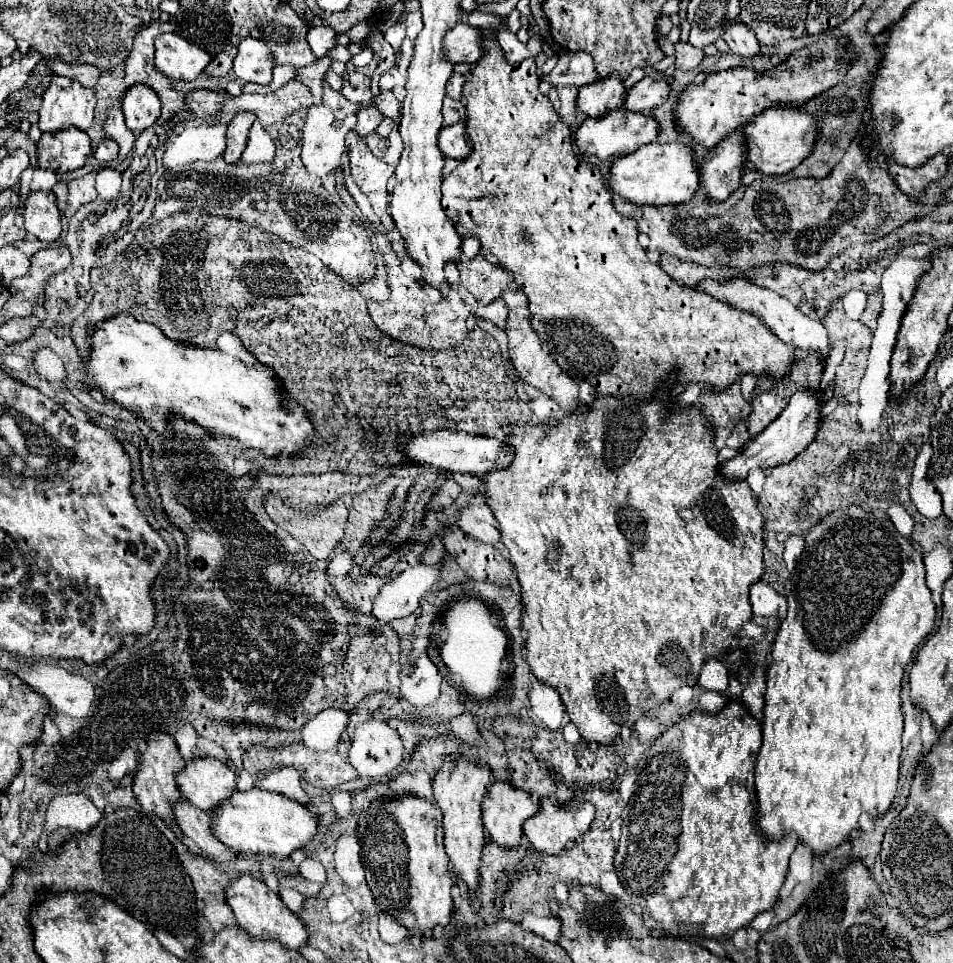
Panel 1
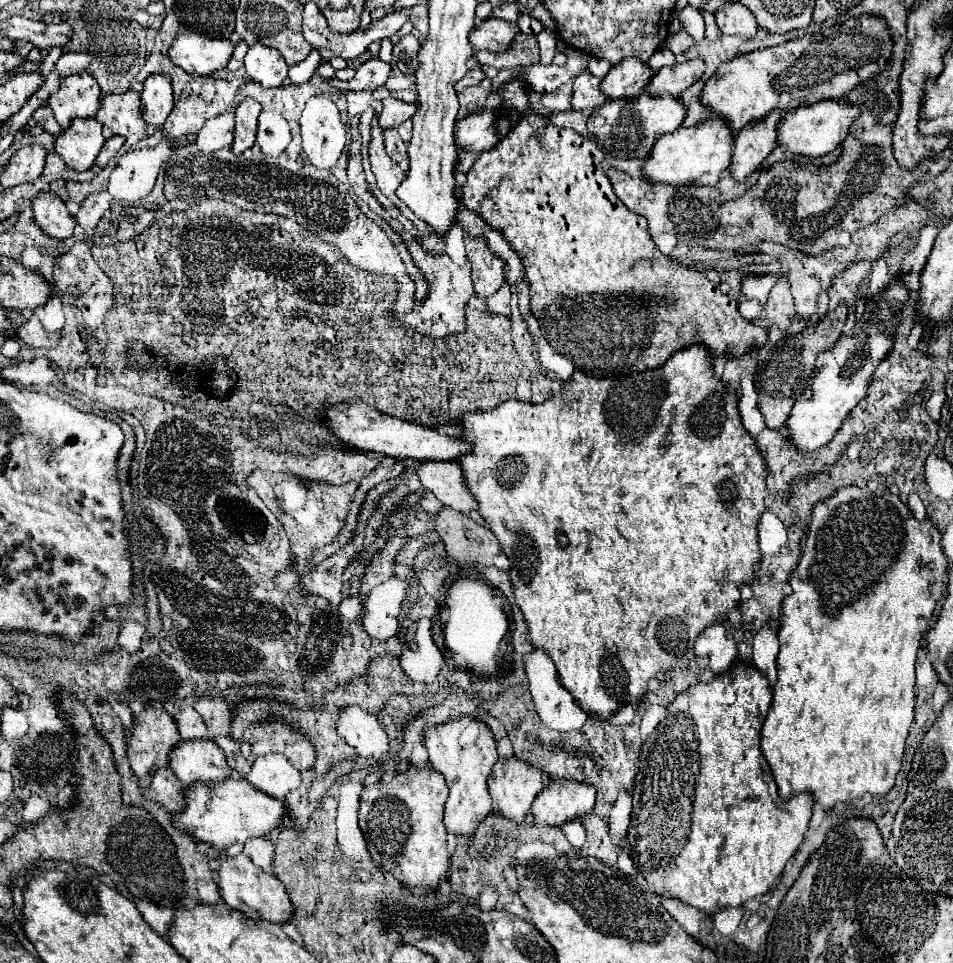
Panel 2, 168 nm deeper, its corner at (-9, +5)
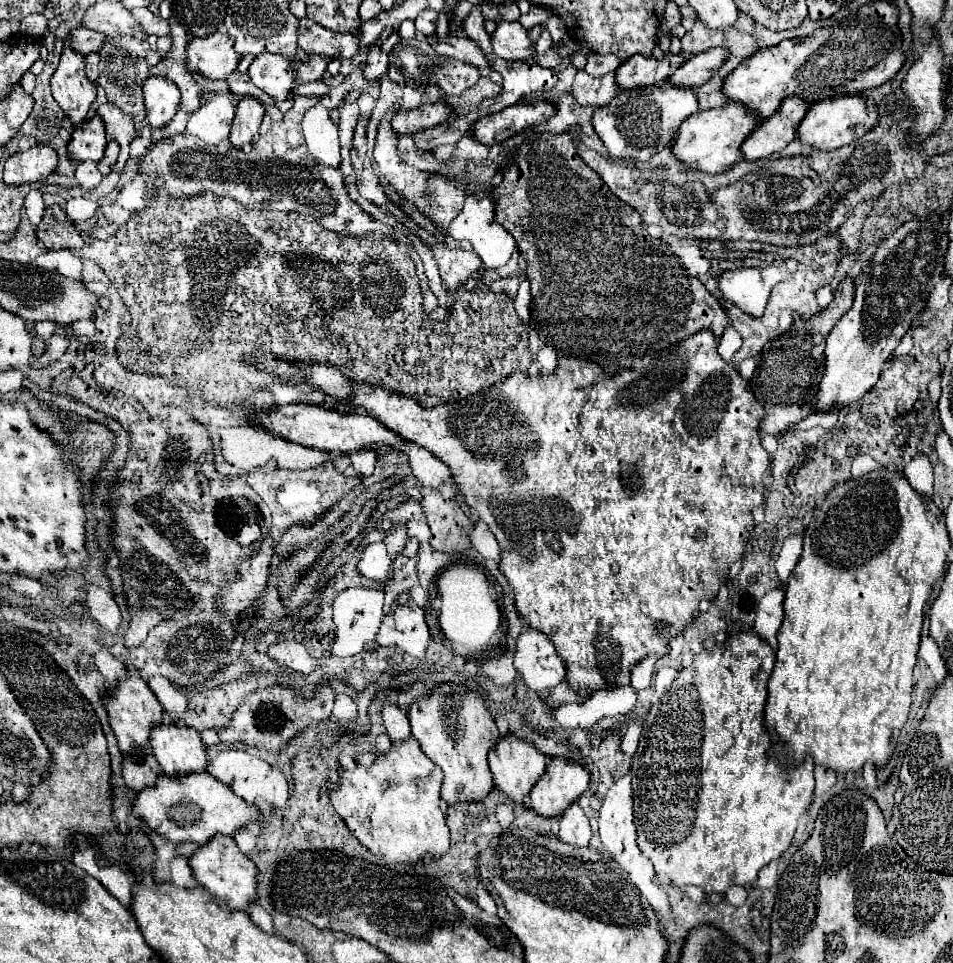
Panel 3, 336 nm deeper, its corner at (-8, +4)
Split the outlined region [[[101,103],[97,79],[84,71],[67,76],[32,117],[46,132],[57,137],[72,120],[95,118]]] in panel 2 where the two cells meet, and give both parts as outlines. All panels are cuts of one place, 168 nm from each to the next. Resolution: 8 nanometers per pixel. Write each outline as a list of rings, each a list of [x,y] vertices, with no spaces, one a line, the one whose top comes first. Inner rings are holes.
[[[86,71],[67,76],[46,101],[64,131],[74,119],[95,118],[101,103],[97,79]]]
[[[47,104],[43,105],[43,107],[40,106],[32,114],[32,117],[36,120],[38,125],[41,125],[46,132],[52,134],[54,137],[57,137],[64,131],[55,120],[51,107]]]

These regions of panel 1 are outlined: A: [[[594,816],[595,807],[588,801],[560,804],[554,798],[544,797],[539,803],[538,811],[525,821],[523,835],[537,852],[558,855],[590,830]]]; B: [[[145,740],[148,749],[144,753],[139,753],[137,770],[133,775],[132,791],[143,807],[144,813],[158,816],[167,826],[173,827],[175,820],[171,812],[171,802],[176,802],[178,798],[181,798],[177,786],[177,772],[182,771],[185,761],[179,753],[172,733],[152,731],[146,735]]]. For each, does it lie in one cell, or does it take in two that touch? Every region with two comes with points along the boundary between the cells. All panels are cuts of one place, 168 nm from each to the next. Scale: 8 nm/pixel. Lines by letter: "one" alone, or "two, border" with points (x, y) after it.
A: one
B: one

